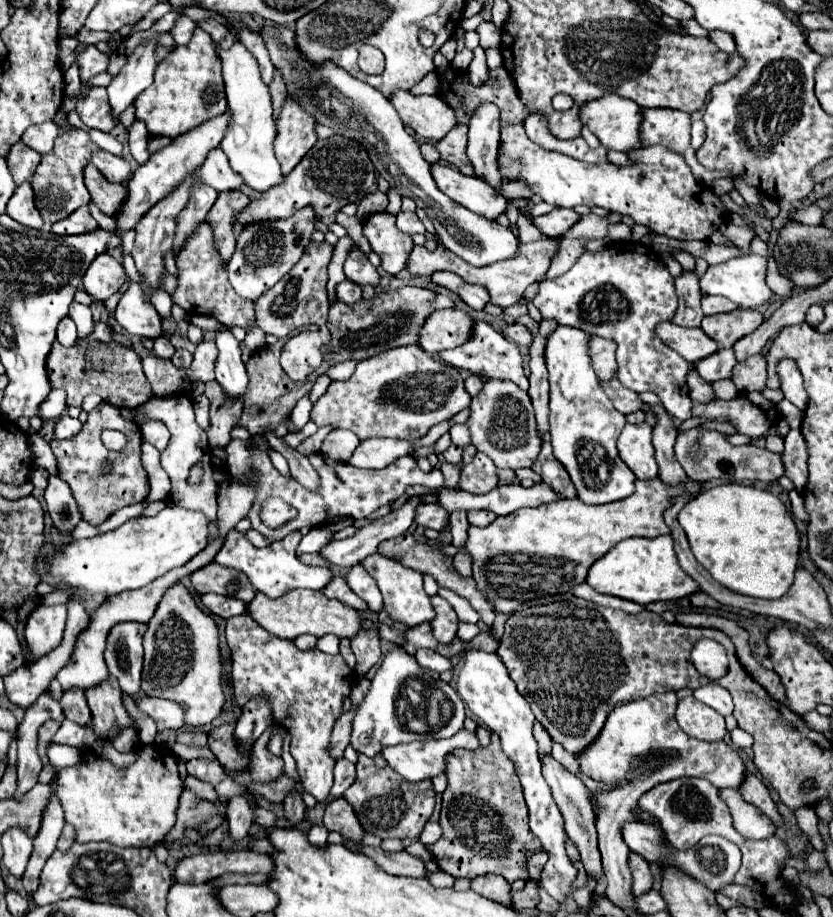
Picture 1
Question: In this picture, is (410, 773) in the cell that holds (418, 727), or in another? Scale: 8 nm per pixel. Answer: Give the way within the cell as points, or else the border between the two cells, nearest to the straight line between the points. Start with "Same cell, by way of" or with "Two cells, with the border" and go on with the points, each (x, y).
Two cells, with the border (380, 755), (387, 746), (396, 746), (414, 741), (429, 741), (430, 739), (452, 738), (459, 730), (464, 728)

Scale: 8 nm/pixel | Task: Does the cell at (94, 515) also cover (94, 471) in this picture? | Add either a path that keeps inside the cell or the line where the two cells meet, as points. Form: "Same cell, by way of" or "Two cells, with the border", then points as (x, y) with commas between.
Same cell, by way of (91, 493)

